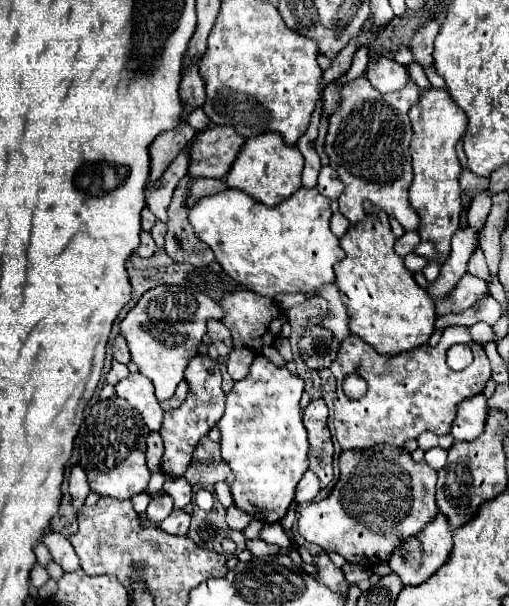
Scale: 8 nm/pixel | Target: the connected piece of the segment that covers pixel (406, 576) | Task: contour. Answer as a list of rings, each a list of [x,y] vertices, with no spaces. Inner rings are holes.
[[[438,512],[436,518],[426,524],[424,530],[402,540],[402,544],[388,556],[388,566],[392,568],[392,572],[396,576],[400,576],[402,584],[418,586],[418,584],[426,582],[448,560],[450,550],[452,550],[452,530],[448,526],[446,516],[442,516],[442,512]]]

